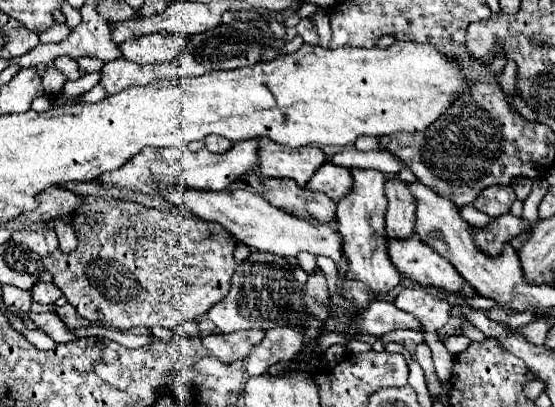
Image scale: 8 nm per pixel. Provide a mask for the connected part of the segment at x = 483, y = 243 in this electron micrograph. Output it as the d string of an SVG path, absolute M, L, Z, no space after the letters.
M505 213L497 219L493 219L485 227L475 227L473 229L473 241L477 249L481 249L489 257L499 257L503 253L503 247L511 243L521 233L531 231L533 225L521 217L515 217L511 213Z

